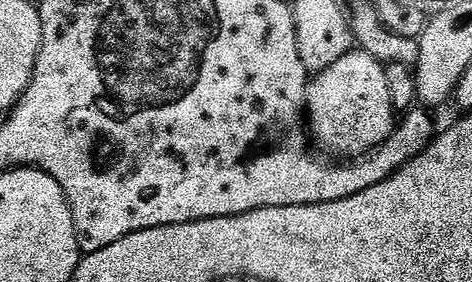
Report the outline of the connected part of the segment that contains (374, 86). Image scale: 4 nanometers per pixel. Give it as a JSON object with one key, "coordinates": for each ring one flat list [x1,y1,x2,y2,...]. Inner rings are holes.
{"coordinates":[[353,49,346,57,338,57,325,71,311,76,306,122,317,148,325,147,332,157,359,157,390,138,398,112,390,101,384,68,385,64,370,53]]}

